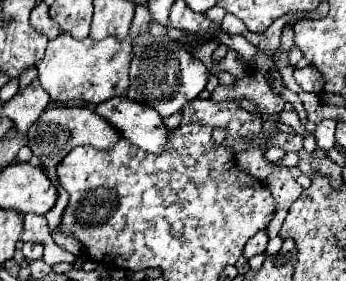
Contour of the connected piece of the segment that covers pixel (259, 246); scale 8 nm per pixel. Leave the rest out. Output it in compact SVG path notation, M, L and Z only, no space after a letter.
M260 231L260 235L254 235L252 239L248 239L248 243L246 243L244 251L242 251L244 259L250 259L250 257L254 257L254 255L258 255L258 253L264 253L266 243L268 243L266 231Z

